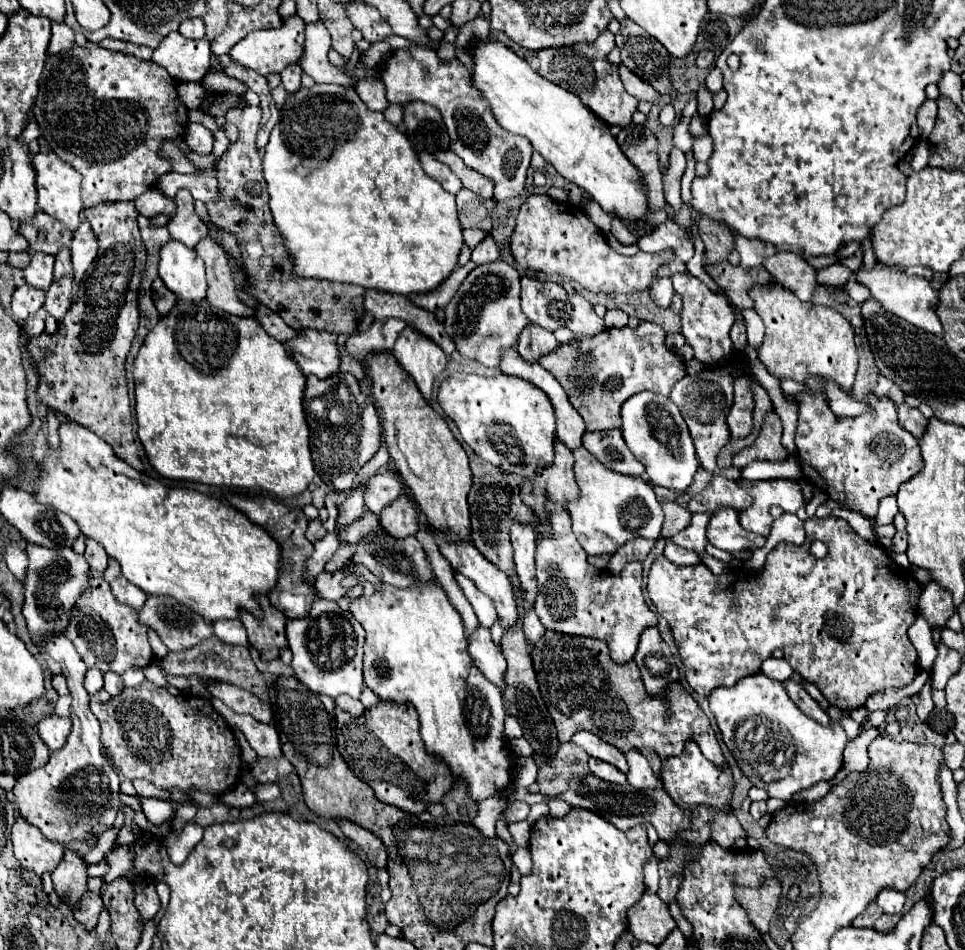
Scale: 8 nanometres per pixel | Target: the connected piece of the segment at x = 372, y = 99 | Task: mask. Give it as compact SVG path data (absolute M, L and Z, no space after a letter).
M358 80L356 92L370 110L378 110L378 112L386 110L388 100L386 100L384 84L380 80Z

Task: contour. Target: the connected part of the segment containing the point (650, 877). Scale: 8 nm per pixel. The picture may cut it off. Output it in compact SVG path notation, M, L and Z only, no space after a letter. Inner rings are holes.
M652 857L644 865L644 883L647 893L656 894L659 887L659 877L657 858Z

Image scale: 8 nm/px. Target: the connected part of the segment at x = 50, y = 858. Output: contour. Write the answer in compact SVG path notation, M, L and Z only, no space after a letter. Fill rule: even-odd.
M18 816L12 826L12 844L20 864L38 876L52 872L64 858L64 846L44 838L44 834L22 816Z

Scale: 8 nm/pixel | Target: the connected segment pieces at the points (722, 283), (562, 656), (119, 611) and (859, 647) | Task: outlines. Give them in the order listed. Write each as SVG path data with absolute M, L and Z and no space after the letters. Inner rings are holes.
M728 262L710 264L706 268L710 278L718 284L718 288L730 298L730 302L738 310L750 308L750 296L748 290L754 282L768 282L772 276L766 272L766 268L744 268L744 266L730 266Z
M546 630L542 640L534 644L530 656L560 742L568 742L574 730L588 730L622 752L650 748L660 758L668 758L678 756L684 742L694 738L710 762L716 766L724 764L716 734L698 702L680 684L670 684L666 700L662 696L650 698L642 688L640 670L634 660L614 664L608 656L606 642Z
M102 576L88 578L88 590L76 600L70 622L64 630L88 668L98 668L102 672L110 670L116 674L122 674L128 668L144 668L154 662L146 632L148 626L138 622L138 612L126 604L120 604Z
M816 516L808 518L808 538L806 538L806 542L802 546L786 544L786 542L778 544L766 556L766 562L764 562L764 568L760 570L760 574L758 572L748 572L748 570L734 570L734 568L724 572L724 574L712 574L710 568L706 568L704 564L700 564L700 566L676 566L670 560L666 560L666 556L658 556L656 562L650 568L650 574L648 574L648 594L652 598L652 604L660 612L660 616L670 624L674 640L676 640L678 654L680 654L682 664L684 664L684 674L688 672L688 684L700 696L702 694L708 696L714 688L720 688L720 686L734 686L740 679L759 672L762 662L768 656L772 656L774 650L782 650L784 658L788 660L792 670L800 672L802 678L806 678L808 672L818 672L818 678L812 678L810 682L816 684L818 690L826 696L826 700L836 708L846 708L850 704L864 704L868 696L872 696L872 694L876 694L876 692L880 692L880 690L884 690L888 686L896 686L896 688L906 686L918 674L918 654L914 652L914 646L908 640L908 628L916 618L922 586L916 580L912 580L910 570L900 568L890 558L890 554L886 554L886 550L878 542L868 542L868 540L860 538L850 528L850 524L846 520L842 520L842 518L834 518L834 516L830 516L830 518L816 518ZM814 540L820 540L820 542L824 542L828 546L826 558L818 560L818 558L814 558L810 554L810 546L812 546Z

